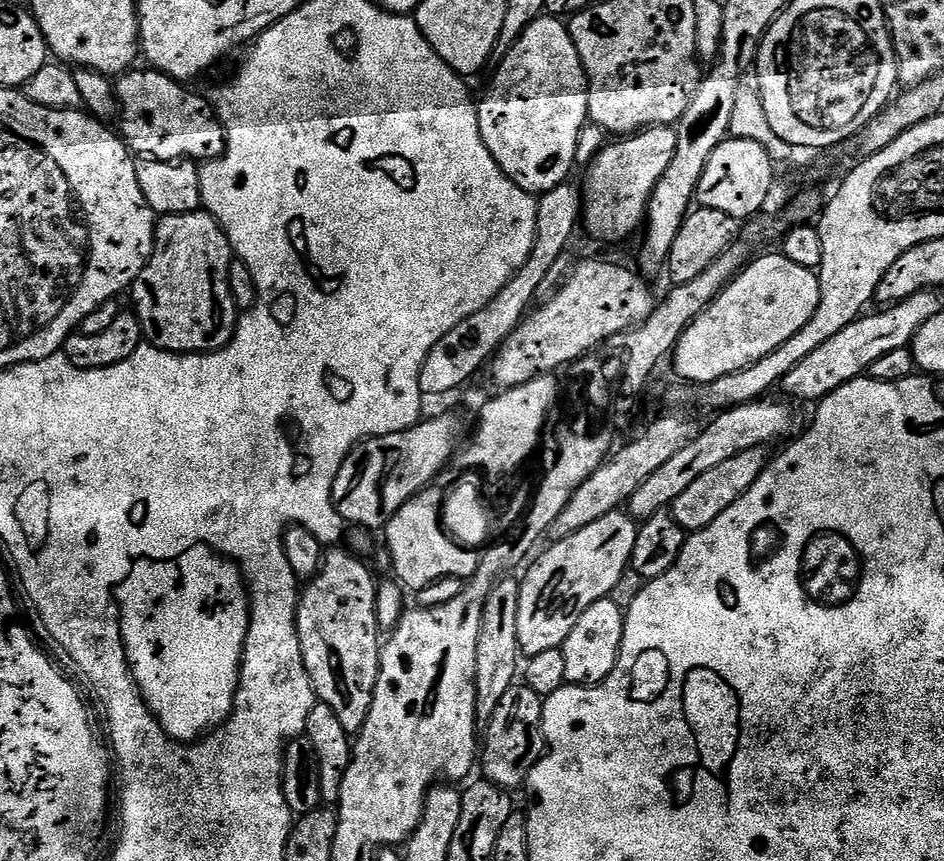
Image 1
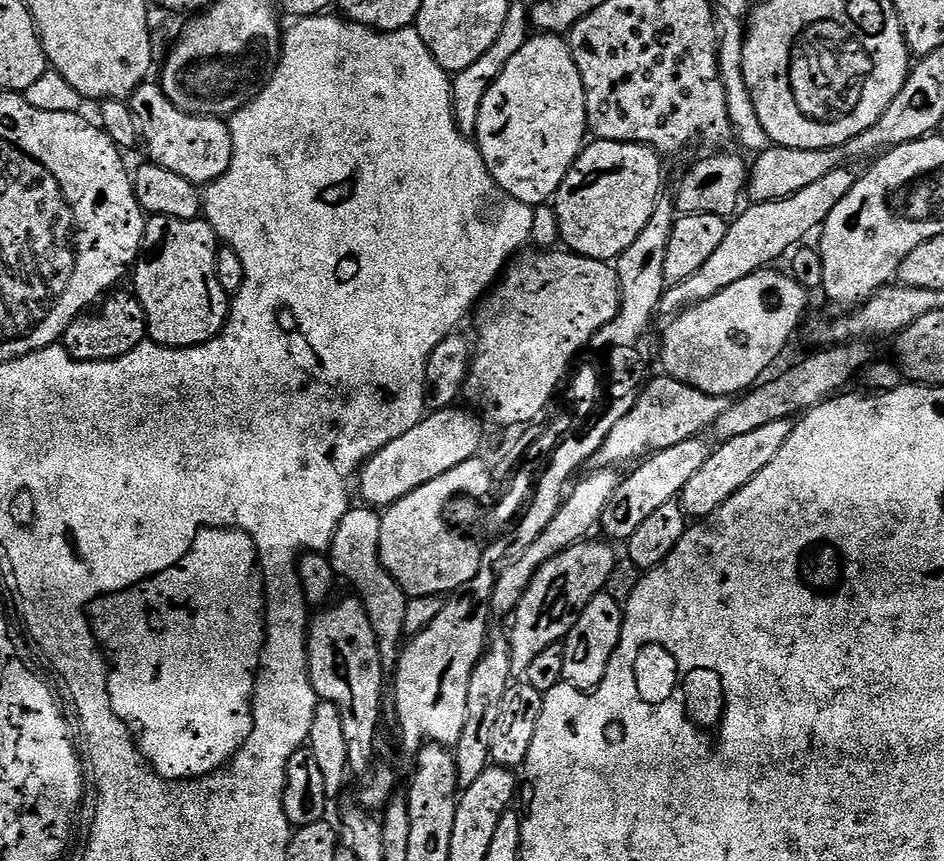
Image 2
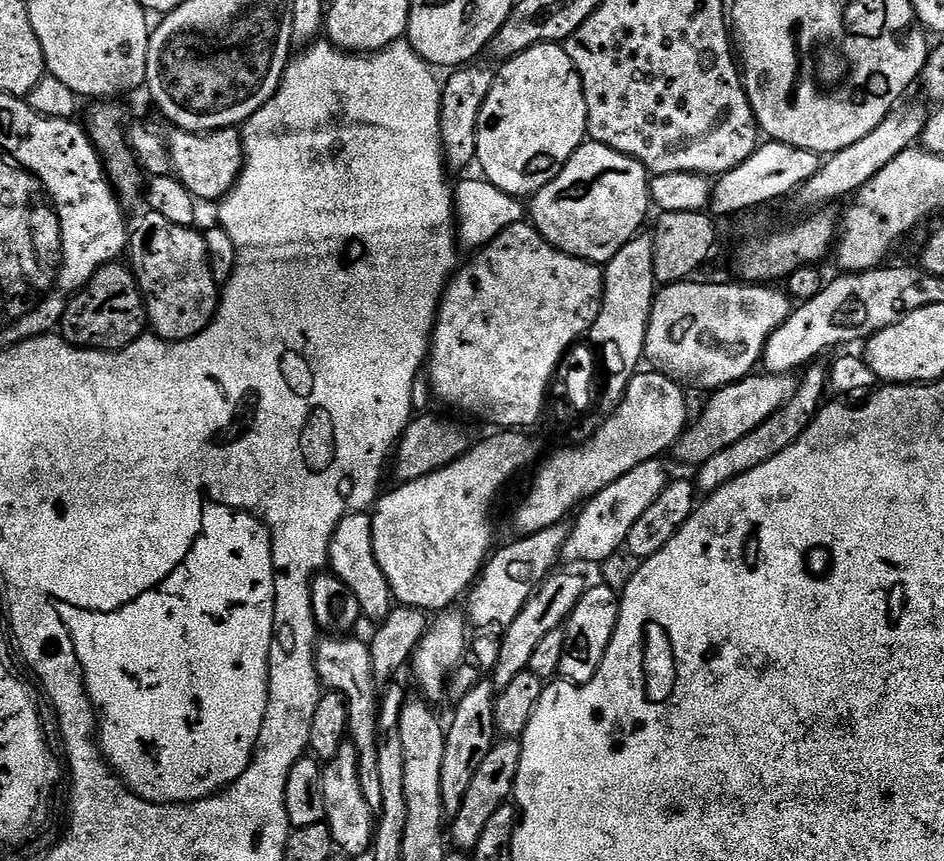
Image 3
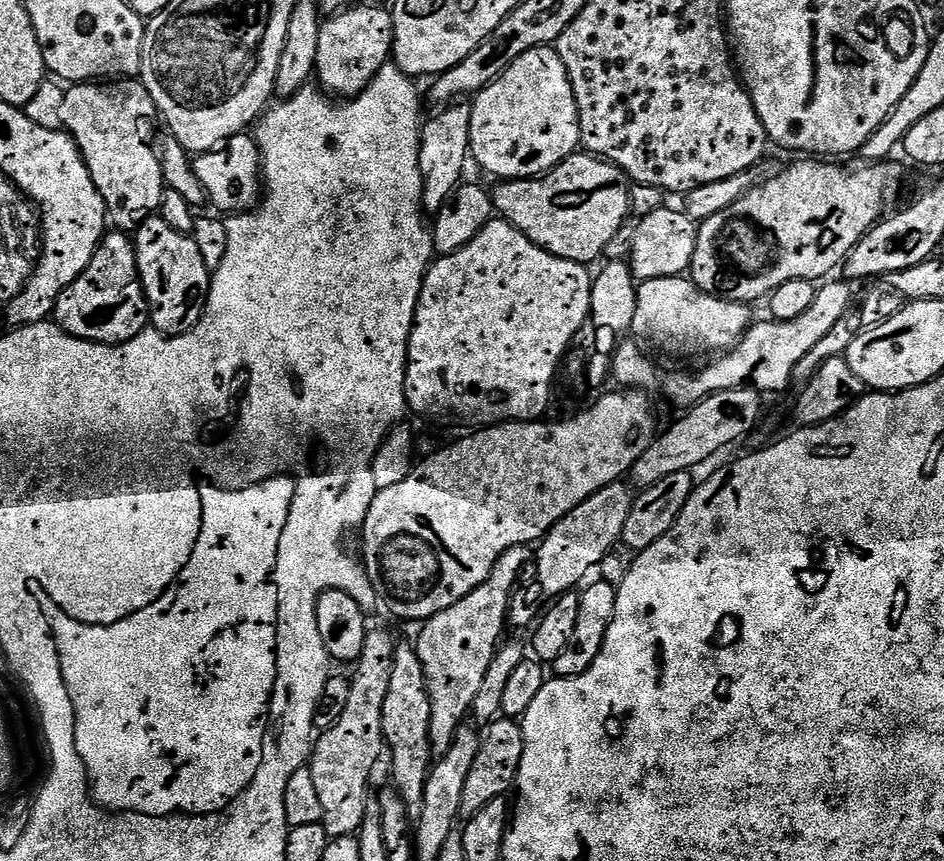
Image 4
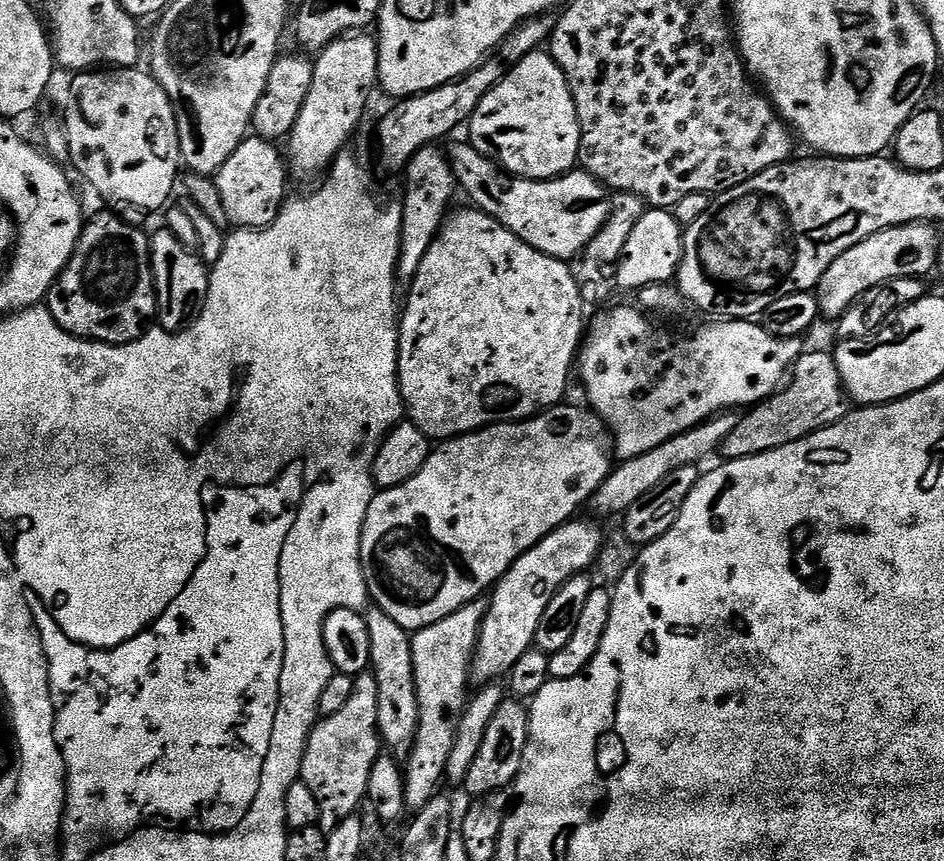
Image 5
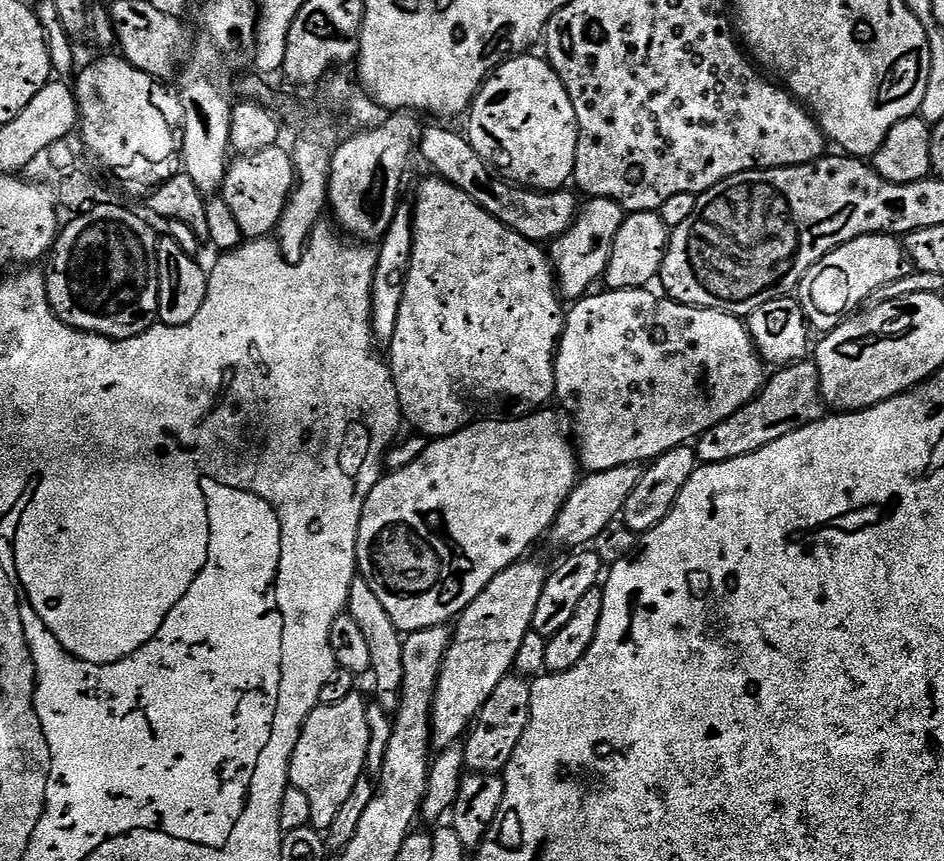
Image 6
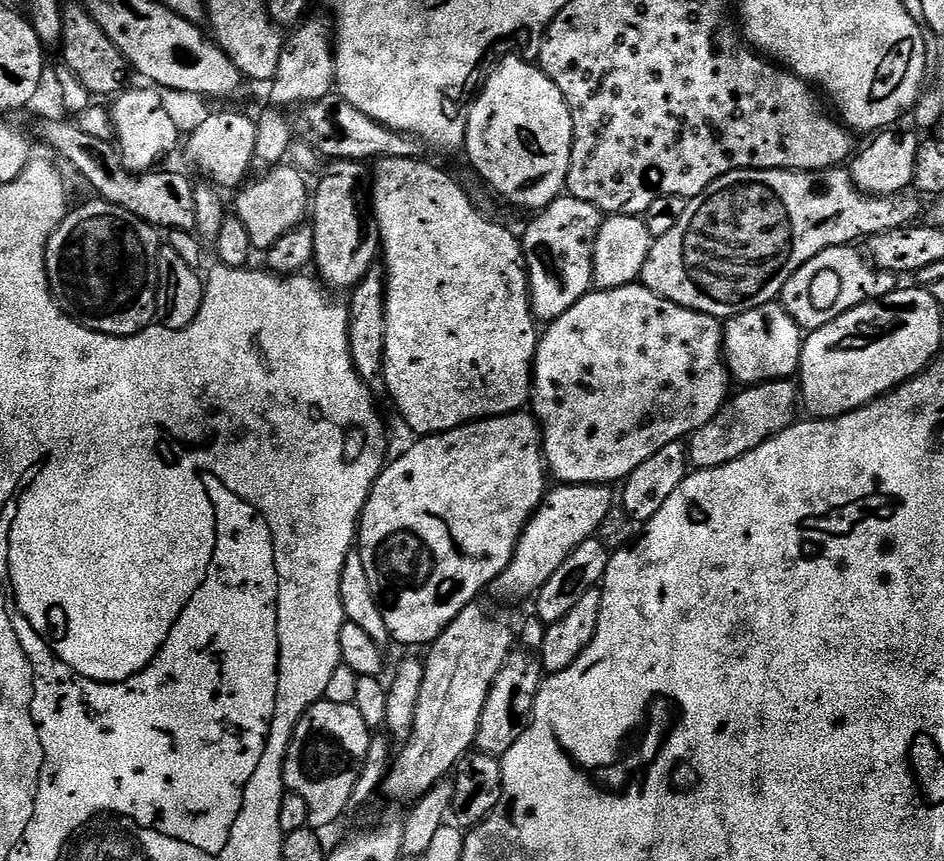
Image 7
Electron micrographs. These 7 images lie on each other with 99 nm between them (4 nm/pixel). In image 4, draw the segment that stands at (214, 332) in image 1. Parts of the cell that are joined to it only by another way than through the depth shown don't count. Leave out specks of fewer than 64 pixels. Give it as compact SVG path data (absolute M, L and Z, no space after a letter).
M159 214L150 215L148 220L137 228L134 243L140 283L144 285L144 295L148 297L151 327L166 337L181 336L183 332L189 332L204 317L208 295L212 289L212 273L208 271L202 258L202 250L198 250L189 233L174 230L174 226L167 224Z

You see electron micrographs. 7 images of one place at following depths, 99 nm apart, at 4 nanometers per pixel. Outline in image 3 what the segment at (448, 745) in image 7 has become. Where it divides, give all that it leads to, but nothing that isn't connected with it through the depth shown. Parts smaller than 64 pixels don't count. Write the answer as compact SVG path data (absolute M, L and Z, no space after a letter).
M654 459L634 466L634 470L610 482L610 486L596 493L579 509L580 517L575 523L571 523L564 547L565 561L569 560L572 564L599 566L606 558L610 558L610 554L621 551L627 545L628 535L634 522L638 522L638 518L642 518L642 514L646 514L646 510L654 506L654 498L658 498L658 494L662 494L662 490L668 484L669 473L664 473L660 463L659 459Z

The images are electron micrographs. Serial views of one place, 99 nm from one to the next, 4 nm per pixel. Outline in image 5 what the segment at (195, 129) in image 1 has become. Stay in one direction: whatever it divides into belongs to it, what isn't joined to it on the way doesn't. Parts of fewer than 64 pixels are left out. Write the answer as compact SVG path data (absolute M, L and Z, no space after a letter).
M255 134L249 135L215 173L218 194L222 194L222 206L226 209L229 225L237 229L269 228L280 217L280 210L286 203L284 191L288 188L290 172L285 157L282 152L280 157L276 148L279 147L273 141L261 140Z

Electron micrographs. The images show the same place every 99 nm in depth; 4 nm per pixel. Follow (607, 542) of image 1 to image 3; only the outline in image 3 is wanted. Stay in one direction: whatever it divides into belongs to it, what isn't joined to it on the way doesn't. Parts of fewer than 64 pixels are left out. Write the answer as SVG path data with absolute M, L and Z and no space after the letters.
M560 572L549 575L548 579L533 592L532 597L526 602L526 606L514 618L510 630L506 630L504 640L498 650L498 662L490 670L490 683L493 689L499 690L510 686L518 674L528 671L530 657L534 650L550 630L561 627L567 621L568 616L574 610L574 606L582 598L586 581L572 572Z

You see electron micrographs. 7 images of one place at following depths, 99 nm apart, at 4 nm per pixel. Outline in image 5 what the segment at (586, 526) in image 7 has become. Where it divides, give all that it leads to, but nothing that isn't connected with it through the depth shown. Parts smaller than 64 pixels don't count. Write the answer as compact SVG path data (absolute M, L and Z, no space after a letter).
M729 410L719 416L713 416L704 424L694 426L682 434L678 434L670 442L662 442L662 446L654 446L654 450L646 450L646 454L638 454L629 460L620 460L609 471L608 477L590 499L590 508L593 508L600 516L616 516L627 512L642 494L646 494L654 488L670 472L687 464L699 465L703 456L708 456L712 451L719 449L725 437L734 430L738 416L735 411Z

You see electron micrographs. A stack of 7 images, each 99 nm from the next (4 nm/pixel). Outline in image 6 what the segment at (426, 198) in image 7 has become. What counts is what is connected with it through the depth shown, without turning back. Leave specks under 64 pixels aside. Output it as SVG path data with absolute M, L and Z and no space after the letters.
M429 175L429 180L424 180L416 188L416 204L412 208L412 257L410 258L410 266L408 267L408 276L404 280L404 293L402 294L402 310L398 310L398 326L394 329L394 338L386 352L388 367L392 370L394 378L394 386L398 390L398 402L400 403L400 415L412 428L417 428L422 435L428 436L424 438L439 438L441 436L449 436L458 430L462 430L466 426L475 424L477 420L495 420L497 418L515 418L518 416L526 416L533 412L539 412L545 407L544 404L550 401L556 394L556 348L560 345L560 335L564 329L564 318L566 315L565 305L562 303L562 297L556 287L556 278L552 271L552 265L546 255L545 249L539 243L533 242L520 236L514 230L510 230L502 222L498 222L498 218L494 218L490 214L486 214L486 210L482 210L482 206L478 206L478 202L474 202L470 198L466 198L466 194L462 194L462 190L458 190L450 182L441 180L439 176Z

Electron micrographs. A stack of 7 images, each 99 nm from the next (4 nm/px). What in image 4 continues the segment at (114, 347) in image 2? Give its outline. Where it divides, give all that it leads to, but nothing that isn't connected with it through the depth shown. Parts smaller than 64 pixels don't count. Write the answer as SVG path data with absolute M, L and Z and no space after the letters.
M112 230L97 246L90 266L62 294L56 303L55 323L63 332L96 344L125 344L150 324L148 297L140 283L135 243L122 231Z

